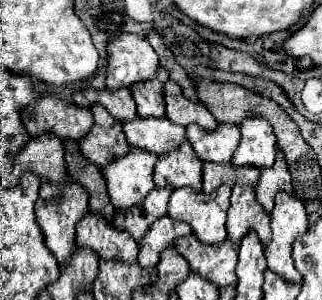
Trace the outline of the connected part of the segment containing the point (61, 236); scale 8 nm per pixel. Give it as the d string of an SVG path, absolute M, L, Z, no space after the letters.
M47 181L41 183L41 193L35 203L35 217L45 235L45 245L49 247L61 269L67 267L75 251L75 225L87 215L87 211L87 193L83 193L83 187L79 187L79 183L71 183L67 187L55 187Z

